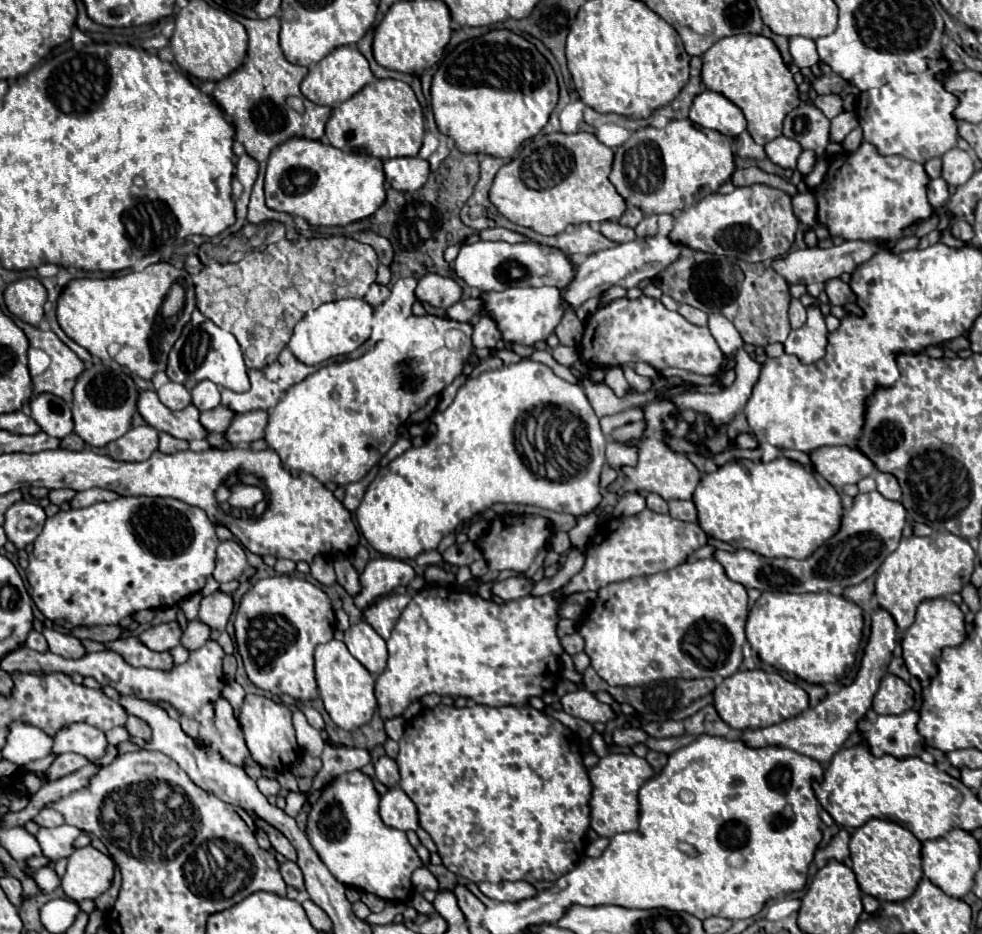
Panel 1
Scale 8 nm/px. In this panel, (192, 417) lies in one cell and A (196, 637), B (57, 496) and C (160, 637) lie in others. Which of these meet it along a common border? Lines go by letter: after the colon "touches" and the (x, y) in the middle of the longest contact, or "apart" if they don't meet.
A: apart
B: apart
C: apart

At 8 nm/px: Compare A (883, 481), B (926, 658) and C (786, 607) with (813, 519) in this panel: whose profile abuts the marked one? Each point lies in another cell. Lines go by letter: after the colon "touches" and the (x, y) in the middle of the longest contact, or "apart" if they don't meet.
A: apart
B: apart
C: apart

